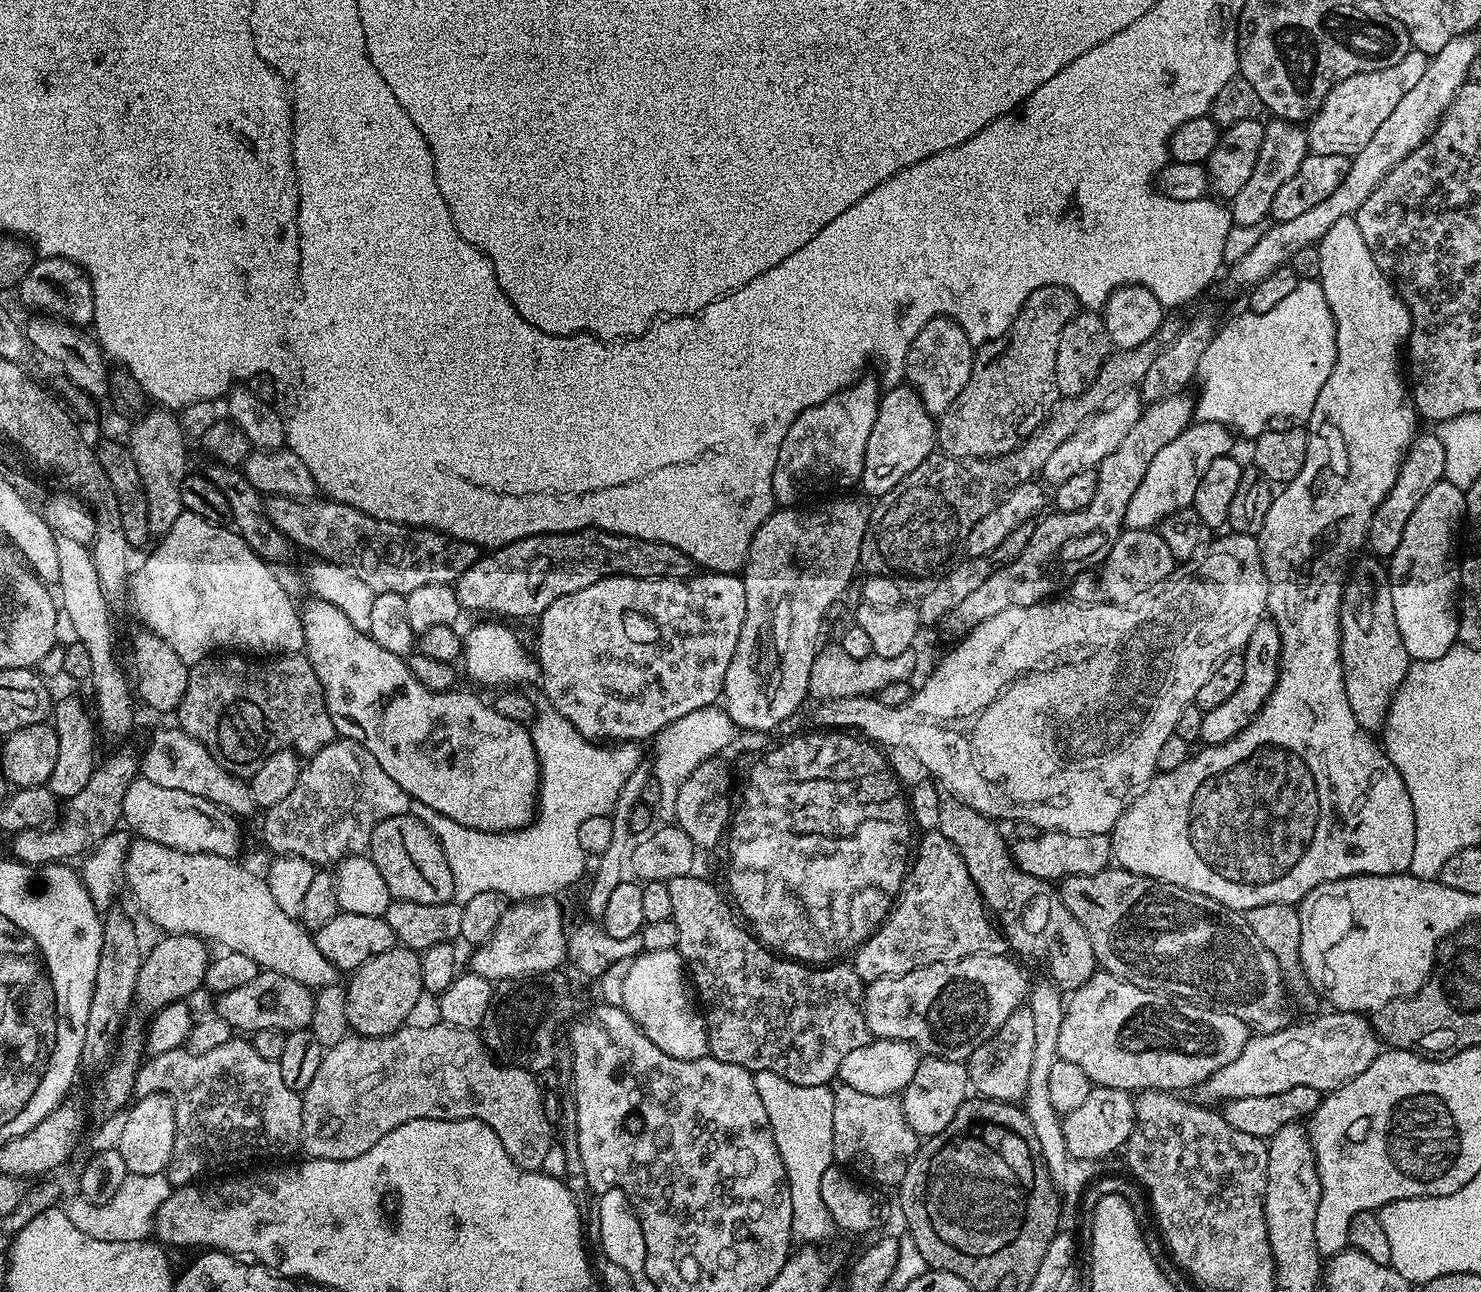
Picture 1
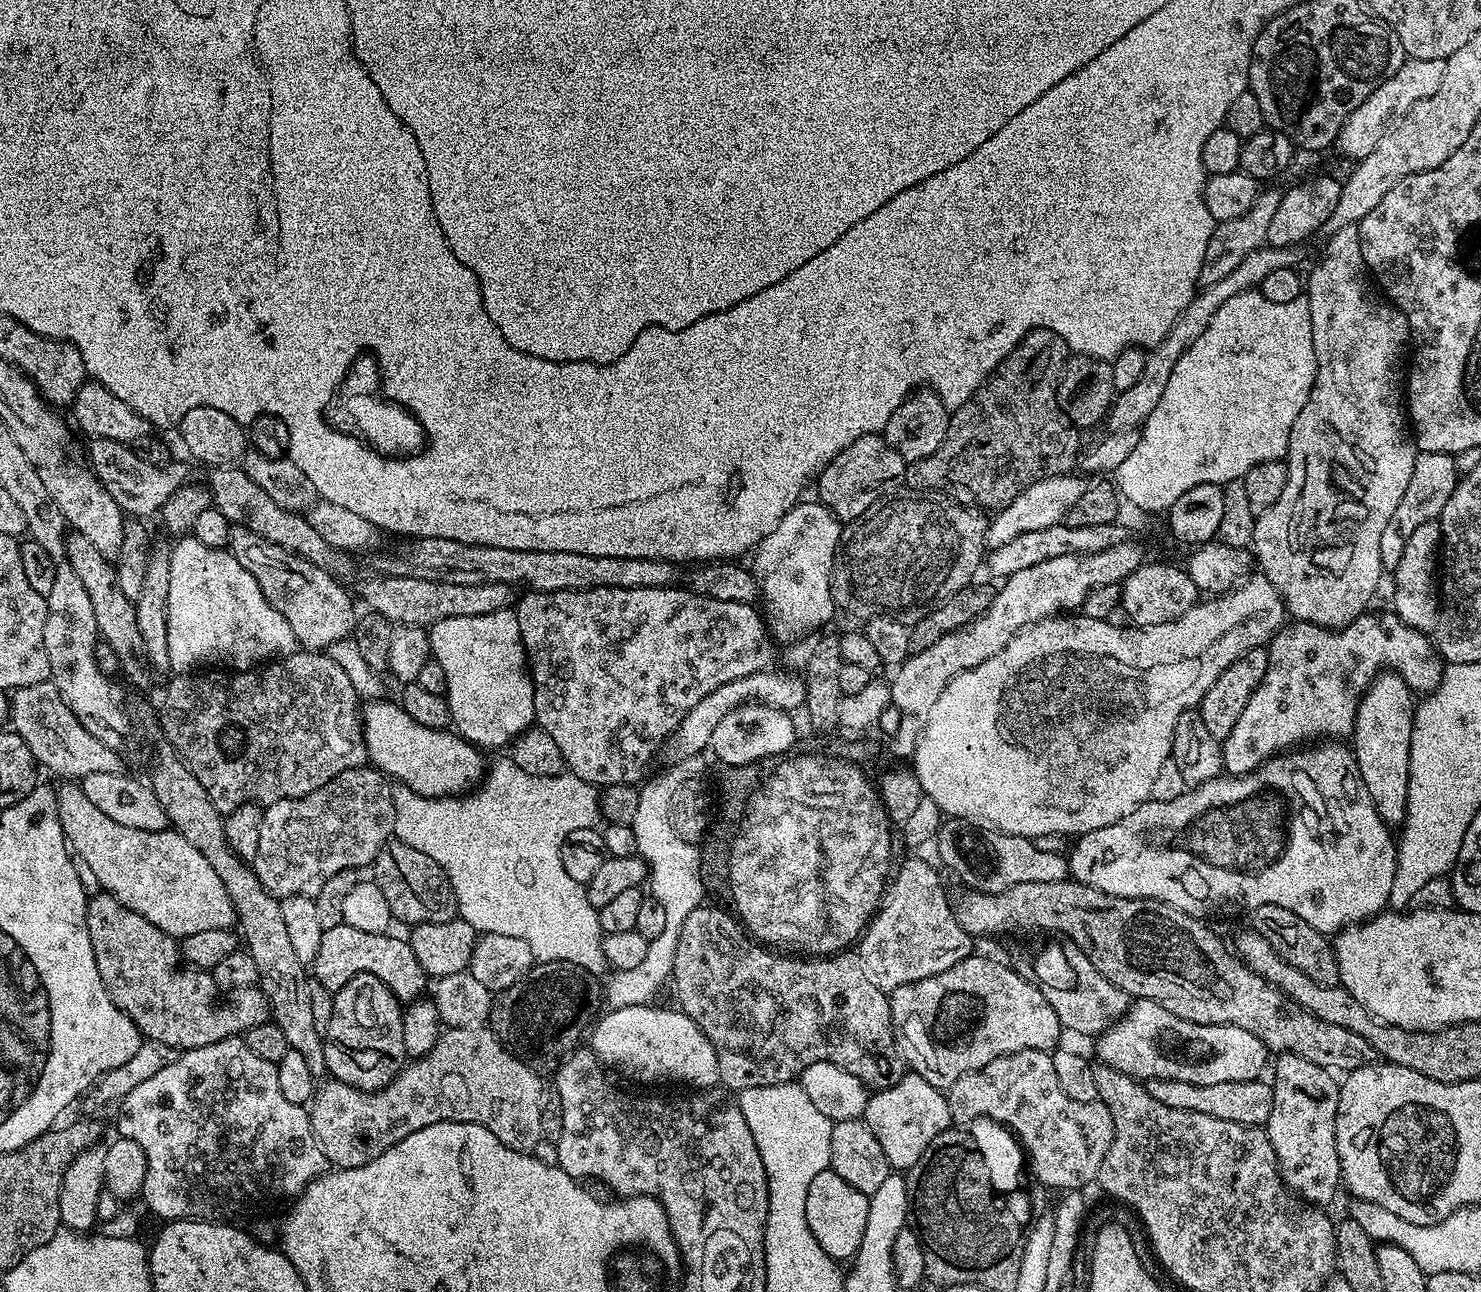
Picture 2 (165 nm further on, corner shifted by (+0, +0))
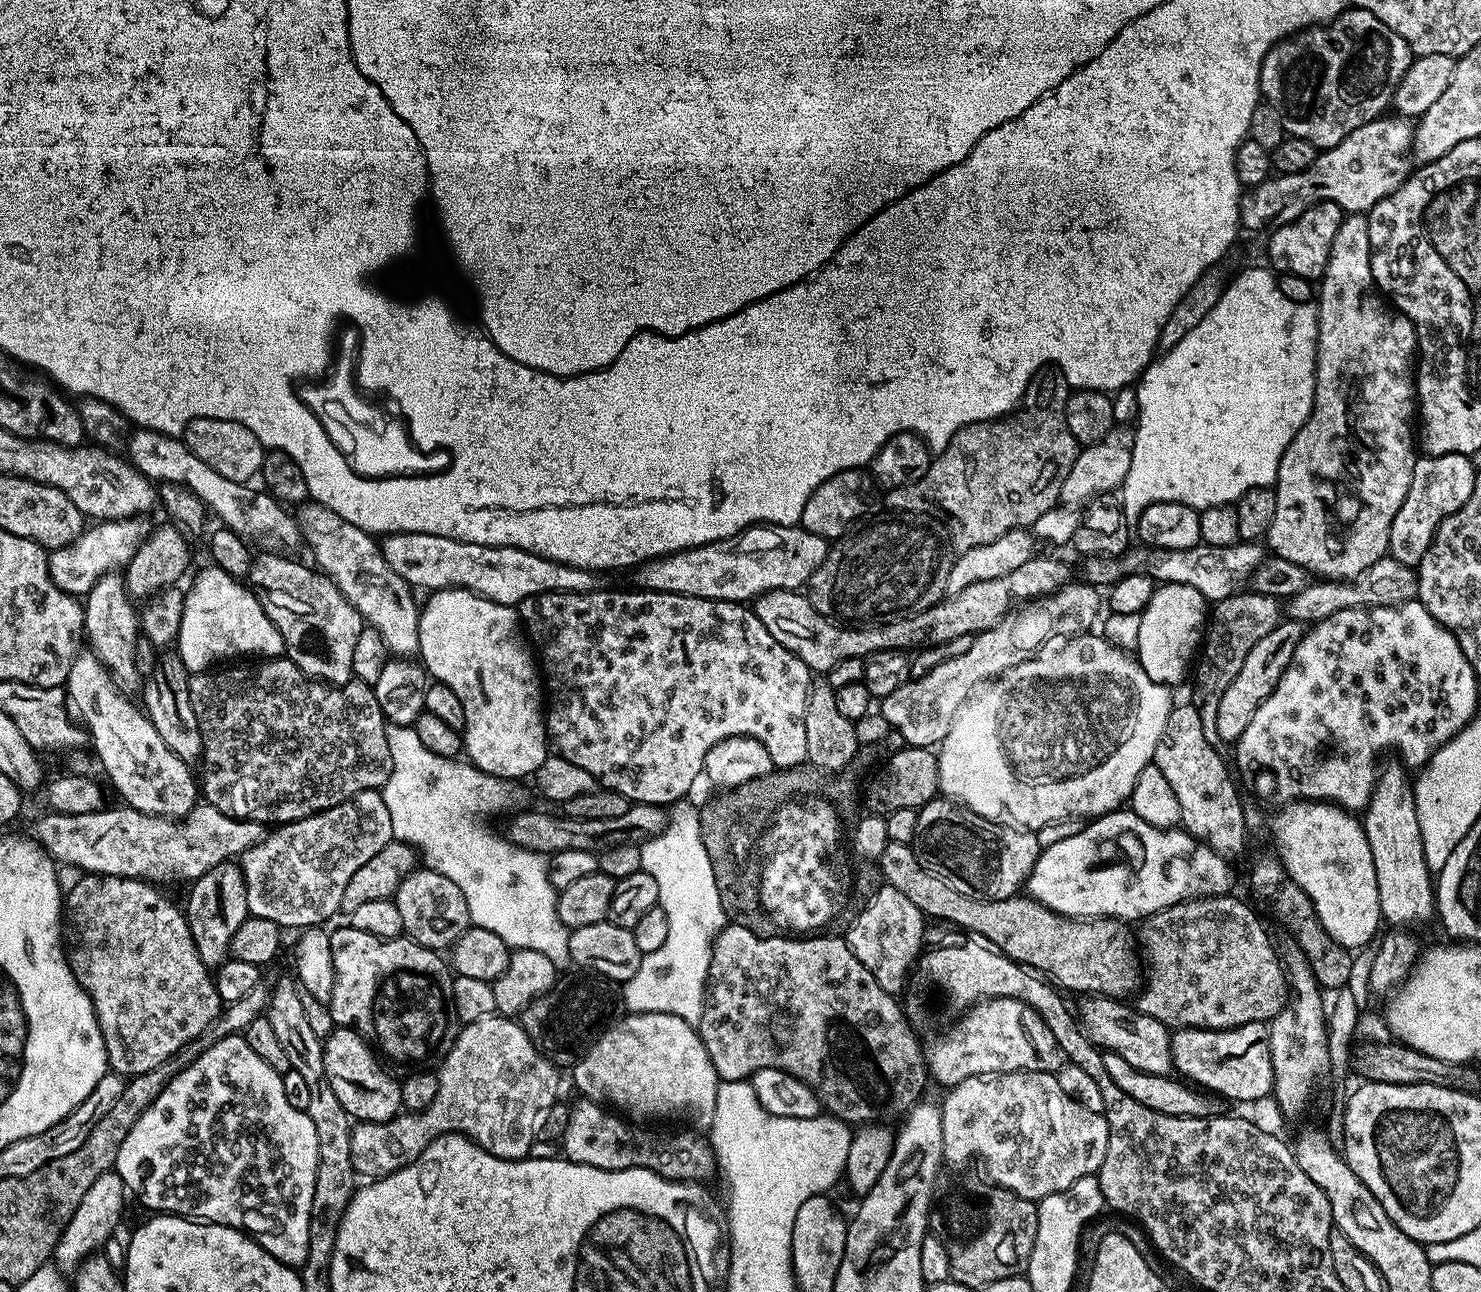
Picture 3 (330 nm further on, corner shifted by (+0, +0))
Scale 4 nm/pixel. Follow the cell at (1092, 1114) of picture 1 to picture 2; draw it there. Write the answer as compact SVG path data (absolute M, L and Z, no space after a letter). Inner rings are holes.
M1031 1048L994 1058L994 1062L986 1062L986 1066L970 1074L962 1074L962 1078L948 1085L946 1095L948 1109L957 1125L963 1126L981 1118L996 1120L1005 1125L1020 1141L1030 1172L1046 1187L1080 1190L1083 1189L1083 1184L1088 1184L1091 1180L1093 1183L1099 1177L1102 1158L1106 1158L1106 1150L1110 1150L1110 1142L1114 1138L1114 1122L1110 1118L1110 1110L1106 1110L1106 1106L1099 1102L1074 1102L1074 1098L1067 1096L1062 1086L1058 1086L1058 1074L1054 1074L1049 1053Z

